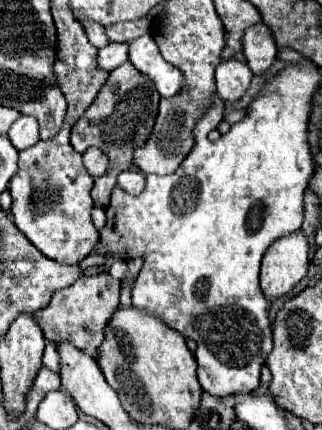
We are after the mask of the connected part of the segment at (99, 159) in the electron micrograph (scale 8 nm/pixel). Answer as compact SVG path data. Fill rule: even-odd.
M90 148L84 152L84 166L90 176L100 178L110 170L110 158L100 148Z

